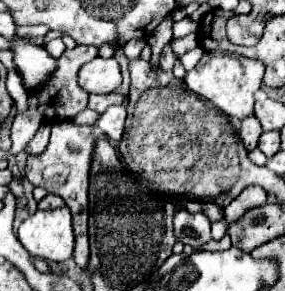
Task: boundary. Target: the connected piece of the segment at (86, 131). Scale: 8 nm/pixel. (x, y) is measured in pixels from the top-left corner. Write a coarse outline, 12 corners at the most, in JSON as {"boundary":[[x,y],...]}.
{"boundary":[[55,122],[33,186],[59,194],[73,216],[79,268],[89,264],[87,186],[93,128]]}

